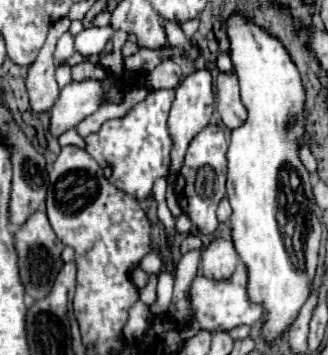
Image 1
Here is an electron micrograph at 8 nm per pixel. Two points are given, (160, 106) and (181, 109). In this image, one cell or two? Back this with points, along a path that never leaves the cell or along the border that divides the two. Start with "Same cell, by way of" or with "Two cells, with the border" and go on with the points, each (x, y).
Two cells, with the border (169, 174), (171, 163), (170, 153), (173, 147), (173, 140), (168, 128), (167, 121), (169, 118), (169, 113), (172, 104), (175, 100), (175, 89)

